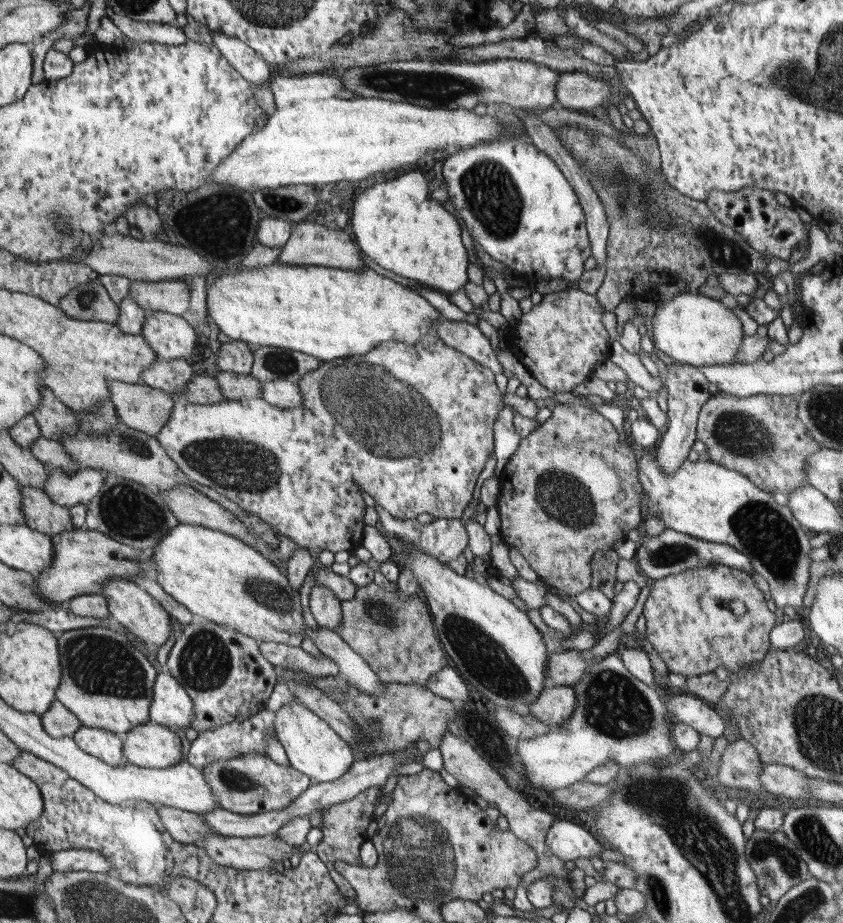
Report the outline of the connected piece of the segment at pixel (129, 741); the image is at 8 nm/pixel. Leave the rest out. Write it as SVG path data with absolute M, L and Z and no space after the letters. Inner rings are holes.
M147 722L123 734L123 754L127 764L171 768L181 762L181 740L175 730Z

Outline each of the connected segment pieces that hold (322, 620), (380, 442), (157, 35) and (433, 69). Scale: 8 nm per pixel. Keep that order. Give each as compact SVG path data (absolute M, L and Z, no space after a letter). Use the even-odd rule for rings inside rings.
M315 584L309 594L309 612L313 614L315 622L319 626L325 626L329 630L337 628L343 620L341 602L329 592L329 588Z
M427 334L423 336L415 346L403 344L403 342L381 342L377 348L373 348L369 354L363 356L347 356L343 360L325 360L321 362L321 366L309 374L305 374L299 382L295 382L301 392L303 392L303 408L311 410L315 416L323 416L323 424L327 424L331 440L335 440L335 448L339 448L339 452L343 452L343 456L347 456L347 464L351 464L351 472L353 472L353 480L359 484L359 488L363 492L367 492L373 502L387 510L395 520L415 520L419 514L427 514L433 520L445 518L445 520L459 520L463 510L469 506L469 502L473 500L473 490L477 484L479 474L485 468L485 462L489 460L489 456L493 456L493 422L497 420L497 414L505 408L503 398L499 394L499 388L493 380L493 372L485 366L481 366L479 362L471 360L469 356L465 356L463 352L457 352L455 348L447 346L437 334Z
M111 14L109 20L115 28L123 32L123 38L129 38L131 42L143 42L143 44L165 44L165 46L179 46L185 44L187 38L181 28L173 24L147 24L147 22L131 22L129 18Z
M409 60L409 62L389 62L379 66L367 66L367 68L339 68L335 70L335 76L339 76L341 84L357 94L357 98L381 98L381 100L393 100L403 104L415 104L423 108L467 108L473 110L479 102L485 106L489 102L493 104L509 104L515 110L533 110L535 106L557 106L555 96L555 82L559 74L555 70L549 70L547 66L535 64L535 62L523 62L523 60L489 60L489 62L475 62L475 64L451 64L451 62L429 62L429 60Z

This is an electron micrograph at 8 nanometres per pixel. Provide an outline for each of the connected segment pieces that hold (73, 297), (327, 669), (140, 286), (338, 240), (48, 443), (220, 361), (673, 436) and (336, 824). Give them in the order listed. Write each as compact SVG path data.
M99 282L79 284L57 306L73 320L115 324L119 318L119 304L109 298L109 292Z
M261 640L257 644L261 648L261 654L277 670L281 670L281 668L295 670L301 674L309 674L313 678L329 678L329 676L339 674L337 664L331 662L325 654L313 658L297 646L289 646L289 644L281 644L281 642L261 642Z
M131 280L129 294L143 310L159 310L169 314L189 314L189 286L185 282L161 280L161 282L143 282Z
M295 224L291 228L291 236L281 248L281 254L277 256L277 264L283 266L323 266L323 268L335 268L335 270L365 270L365 262L359 256L359 250L355 248L355 242L349 240L349 236L335 228L335 226L323 226L323 224Z
M39 436L35 442L31 442L29 452L33 454L35 460L39 460L43 466L49 466L53 470L61 470L65 474L75 474L79 470L77 464L73 464L73 460L67 456L67 450L63 448L63 444L55 440Z
M221 342L217 352L217 366L221 372L233 372L239 376L247 376L253 368L253 348L247 348L245 342Z
M679 362L679 366L667 366L665 368L663 386L667 388L669 424L667 424L667 432L661 434L661 444L657 448L655 458L657 458L657 466L661 472L673 474L683 466L683 462L687 460L687 452L691 450L693 442L697 440L697 414L699 414L701 406L711 398L711 394L707 392L709 382L699 372L699 366L683 364L683 362Z
M373 786L373 788L367 788L361 794L357 794L353 800L347 800L347 802L341 802L341 804L333 804L333 806L321 810L321 814L325 816L325 822L319 828L323 832L323 840L315 848L315 854L319 856L321 862L325 862L325 866L329 868L331 880L337 884L339 892L343 896L347 896L347 898L355 898L357 892L335 870L335 862L347 862L347 864L353 864L353 866L361 866L363 864L363 860L361 860L361 846L363 846L363 842L369 842L367 828L371 828L371 824L377 822L377 818L375 818L375 806L379 804L379 798L383 796L381 790L383 790L383 786Z

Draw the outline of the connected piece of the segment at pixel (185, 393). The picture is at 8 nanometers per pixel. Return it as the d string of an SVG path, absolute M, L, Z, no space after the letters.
M197 376L187 384L185 390L169 394L171 400L183 402L183 404L219 404L225 400L221 394L221 388L215 378L209 376Z

